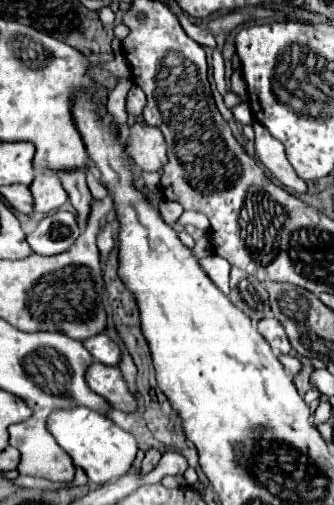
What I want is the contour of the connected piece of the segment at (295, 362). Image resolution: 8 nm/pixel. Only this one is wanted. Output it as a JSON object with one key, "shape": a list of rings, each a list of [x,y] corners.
{"shape":[[[290,354],[280,355],[279,361],[284,365],[285,369],[287,369],[288,372],[291,373],[294,377],[296,377],[301,371],[301,362],[299,361],[299,359]]]}

